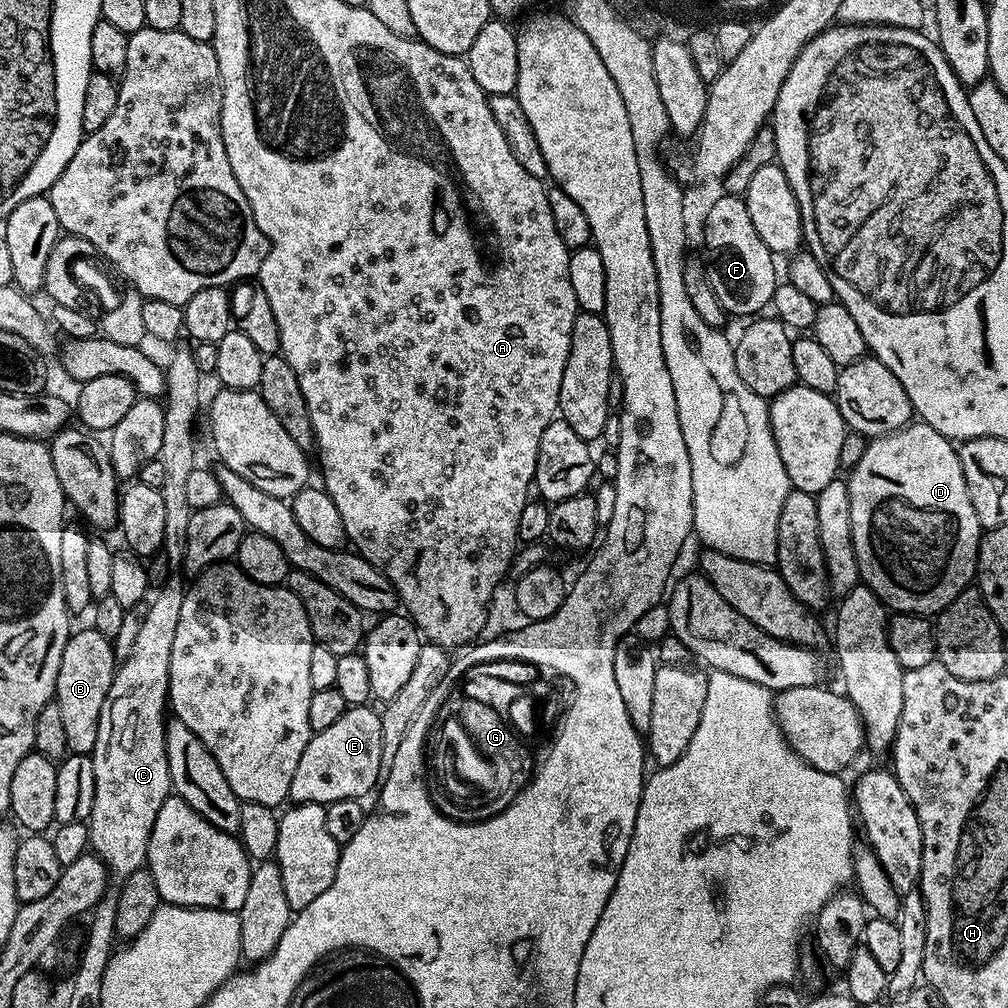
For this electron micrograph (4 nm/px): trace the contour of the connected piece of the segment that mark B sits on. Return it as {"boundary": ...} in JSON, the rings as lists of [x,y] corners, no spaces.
{"boundary":[[[85,626],[81,632],[73,631],[69,635],[66,650],[62,650],[62,666],[58,666],[54,697],[58,710],[62,710],[69,749],[80,754],[90,754],[94,750],[102,706],[106,702],[106,694],[110,690],[112,675],[117,667],[112,641],[106,639],[97,628]]]}

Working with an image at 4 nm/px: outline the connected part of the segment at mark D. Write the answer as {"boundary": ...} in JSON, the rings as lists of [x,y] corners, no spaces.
{"boundary":[[[909,422],[897,432],[890,432],[885,436],[878,436],[868,440],[866,450],[856,460],[856,464],[847,473],[846,483],[850,494],[850,534],[854,538],[854,554],[858,558],[860,579],[878,594],[878,598],[889,609],[900,614],[939,614],[943,612],[954,598],[958,598],[973,583],[976,575],[976,559],[980,553],[982,529],[978,516],[974,512],[970,490],[967,489],[966,476],[963,474],[962,462],[954,447],[953,441],[947,440],[938,430],[923,422]]]}

